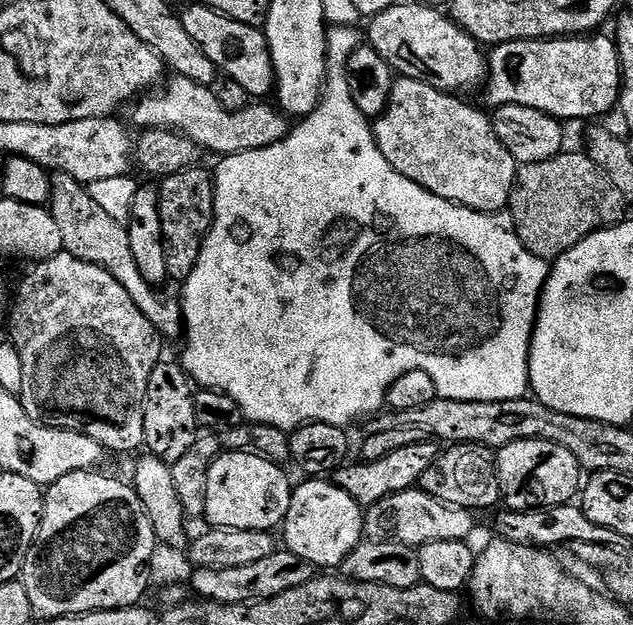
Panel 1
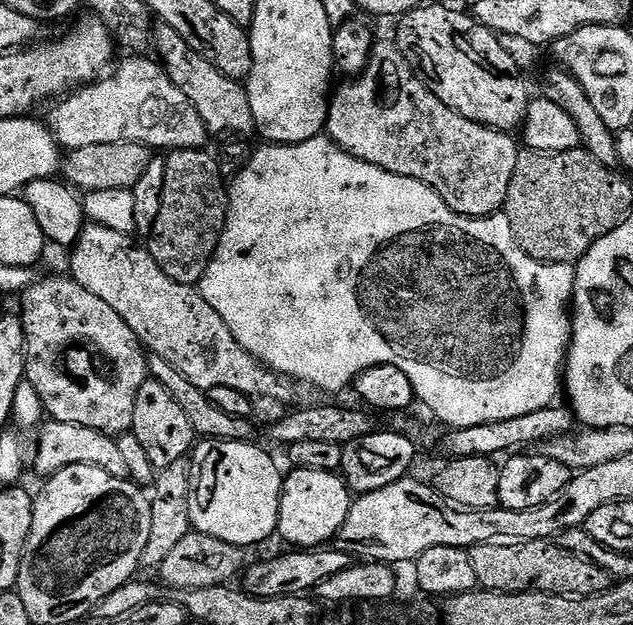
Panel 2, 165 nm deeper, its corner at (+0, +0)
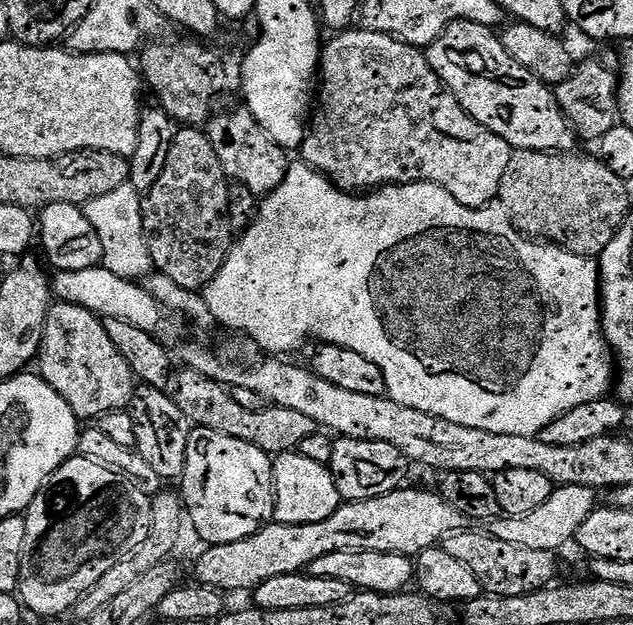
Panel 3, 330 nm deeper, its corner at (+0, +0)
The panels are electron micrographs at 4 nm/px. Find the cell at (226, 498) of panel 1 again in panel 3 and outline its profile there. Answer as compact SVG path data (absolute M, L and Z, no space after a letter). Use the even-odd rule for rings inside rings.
M193 427L189 431L182 477L182 503L187 519L192 519L193 530L205 540L205 545L238 542L273 523L276 514L276 487L272 481L272 462L273 457L258 450L258 446L250 446L250 442L242 442L242 438L230 438L230 434L218 434L205 428Z

